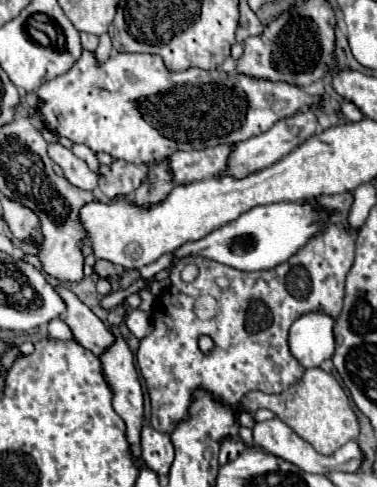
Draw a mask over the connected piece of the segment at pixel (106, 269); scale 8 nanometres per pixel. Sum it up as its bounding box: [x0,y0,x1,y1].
[93,259,119,281]

